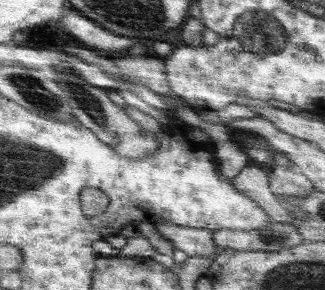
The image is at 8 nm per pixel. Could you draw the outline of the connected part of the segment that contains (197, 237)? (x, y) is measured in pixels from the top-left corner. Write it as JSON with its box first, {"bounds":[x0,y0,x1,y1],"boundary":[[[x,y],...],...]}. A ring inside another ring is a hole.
{"bounds":[156,224,216,257],"boundary":[[[156,224],[157,231],[171,240],[174,247],[185,252],[189,257],[212,257],[216,253],[213,242],[213,230],[194,228],[175,224]]]}

